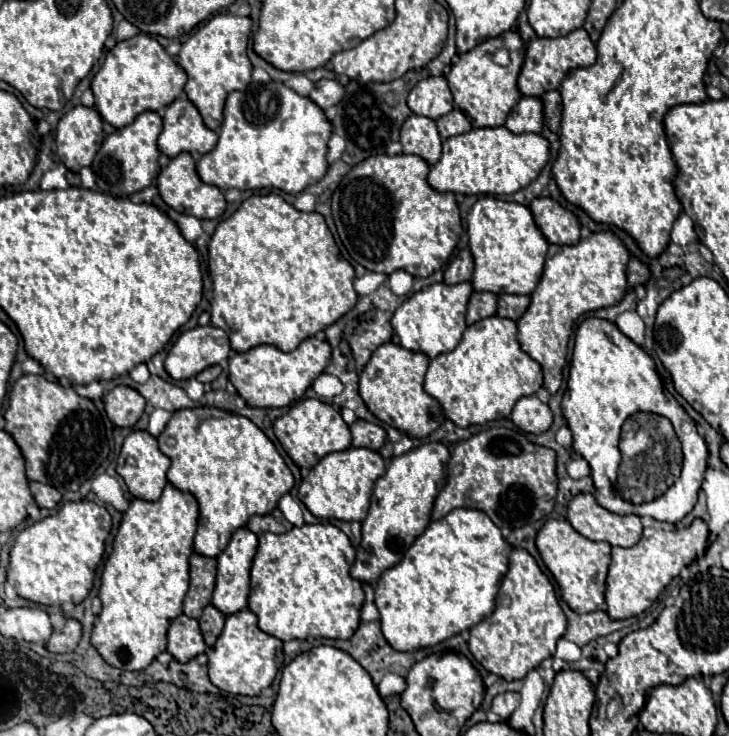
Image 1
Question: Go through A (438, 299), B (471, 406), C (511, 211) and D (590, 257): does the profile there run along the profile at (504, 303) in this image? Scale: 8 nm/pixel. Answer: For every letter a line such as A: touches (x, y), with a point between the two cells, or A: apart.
A: apart
B: touches (506, 317)
C: touches (514, 293)
D: touches (527, 307)

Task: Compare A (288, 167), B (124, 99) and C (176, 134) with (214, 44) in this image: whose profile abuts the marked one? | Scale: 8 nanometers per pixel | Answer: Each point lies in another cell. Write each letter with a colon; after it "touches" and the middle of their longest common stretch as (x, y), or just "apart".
A: touches (225, 102)
B: touches (185, 73)
C: touches (199, 113)

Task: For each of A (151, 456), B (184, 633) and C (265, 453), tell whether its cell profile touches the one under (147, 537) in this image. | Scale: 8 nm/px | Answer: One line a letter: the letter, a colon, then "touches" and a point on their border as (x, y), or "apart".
A: touches (153, 500)
B: touches (168, 629)
C: touches (197, 505)

